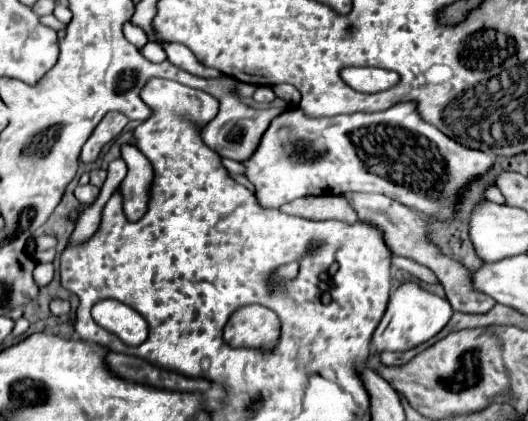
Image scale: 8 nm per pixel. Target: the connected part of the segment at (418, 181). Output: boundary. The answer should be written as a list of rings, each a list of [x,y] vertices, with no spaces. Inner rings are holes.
[[[414,103],[394,105],[378,113],[350,113],[336,117],[306,117],[300,107],[290,107],[280,113],[260,139],[256,153],[244,161],[246,179],[254,185],[262,207],[278,209],[306,195],[342,195],[342,193],[380,193],[416,209],[424,217],[440,217],[452,221],[460,203],[460,193],[474,179],[486,175],[496,157],[458,145],[434,125],[420,119]]]

